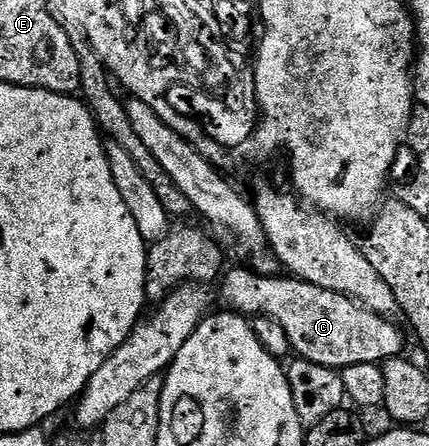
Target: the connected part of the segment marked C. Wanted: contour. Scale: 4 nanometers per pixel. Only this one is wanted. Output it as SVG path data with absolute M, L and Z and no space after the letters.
M238 267L242 269L230 269L227 268L225 272L221 274L220 286L222 285L222 301L227 310L235 313L241 313L243 317L249 319L251 317L259 317L260 315L268 315L272 319L276 319L276 323L280 323L280 327L284 329L284 335L288 337L288 343L291 350L299 358L311 361L312 364L316 364L320 369L329 369L333 371L341 371L348 367L356 367L356 363L372 363L373 365L379 364L393 357L399 356L403 352L402 349L402 333L394 325L389 325L391 322L387 318L379 317L377 313L370 312L364 306L359 305L358 302L351 300L350 297L340 295L336 291L328 291L324 287L312 287L312 283L307 281L300 281L293 275L275 275L272 277L261 277L258 273L254 272L248 267Z

